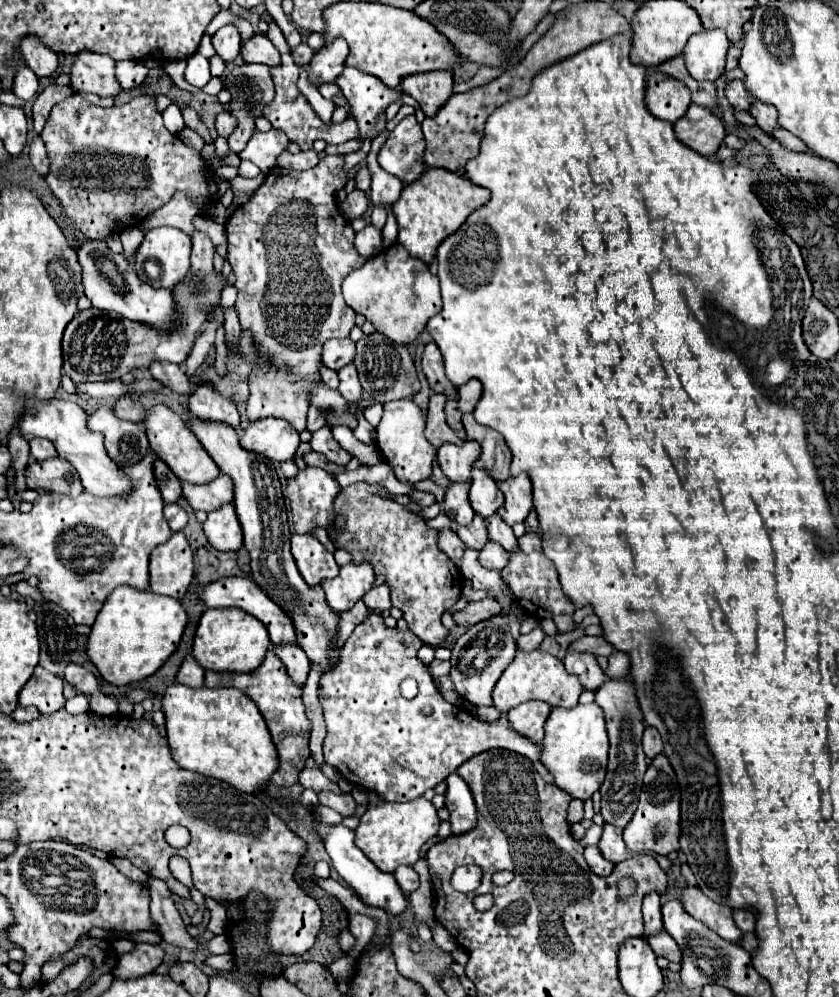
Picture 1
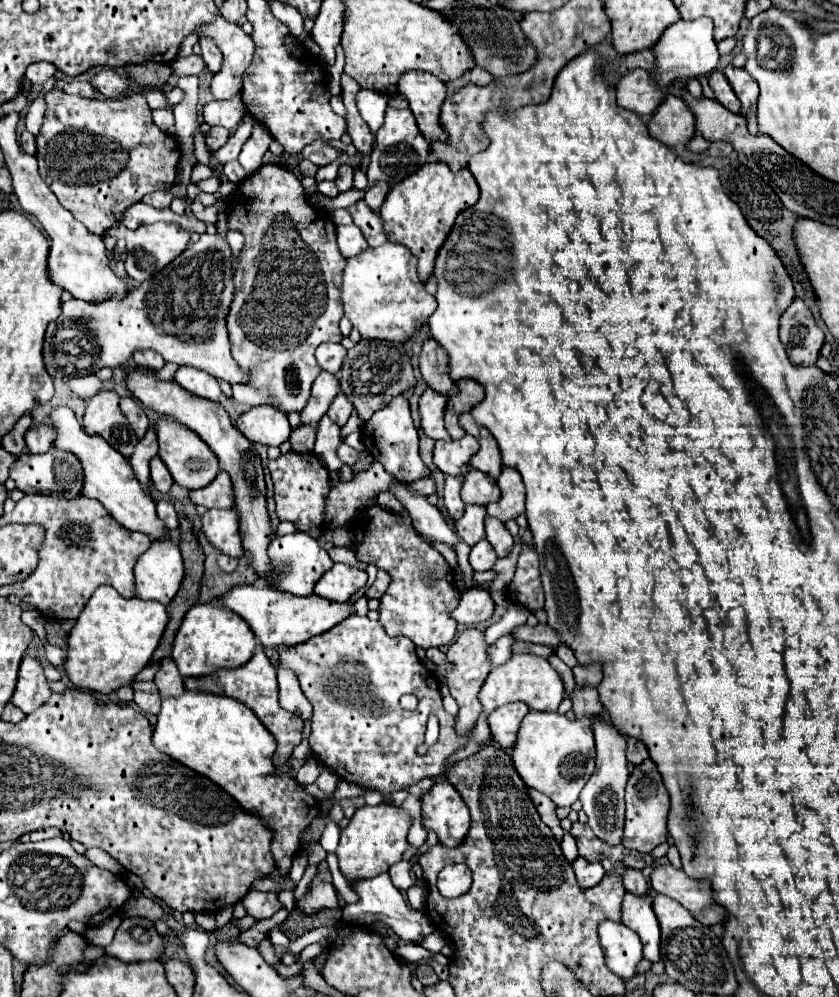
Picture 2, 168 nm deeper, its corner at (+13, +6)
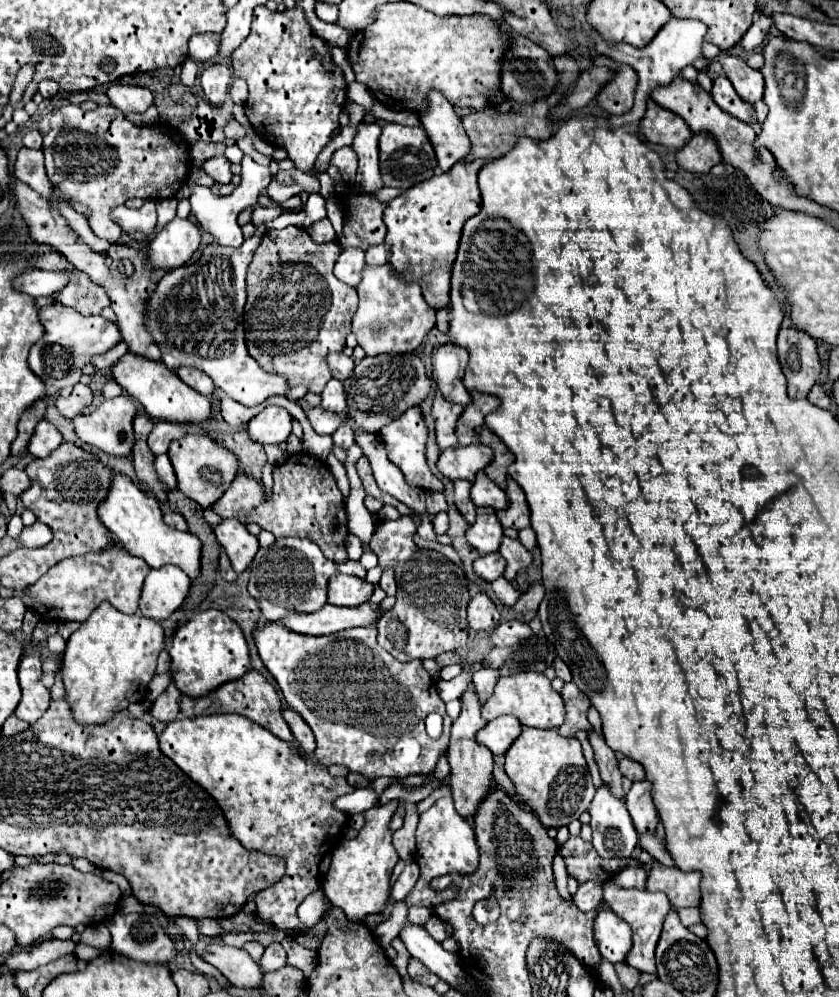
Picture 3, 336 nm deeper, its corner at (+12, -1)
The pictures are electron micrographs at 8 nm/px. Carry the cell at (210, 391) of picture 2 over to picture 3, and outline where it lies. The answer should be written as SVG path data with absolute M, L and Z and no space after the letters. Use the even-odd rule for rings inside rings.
M178 367L176 373L178 373L178 377L180 377L186 385L190 385L192 389L196 389L198 393L202 393L202 395L206 395L206 397L212 397L212 395L214 395L216 387L214 387L212 379L210 379L208 375L204 375L200 369L194 369L194 367Z

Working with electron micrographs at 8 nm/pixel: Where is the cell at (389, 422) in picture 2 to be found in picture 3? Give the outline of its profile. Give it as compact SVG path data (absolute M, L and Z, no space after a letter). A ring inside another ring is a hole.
M412 407L410 411L406 411L400 419L392 421L390 425L386 425L380 431L380 439L386 445L388 451L388 459L404 473L404 479L408 485L424 489L424 491L444 491L444 485L438 477L432 475L432 471L426 465L426 441L428 441L428 427L422 419L422 411L420 407Z

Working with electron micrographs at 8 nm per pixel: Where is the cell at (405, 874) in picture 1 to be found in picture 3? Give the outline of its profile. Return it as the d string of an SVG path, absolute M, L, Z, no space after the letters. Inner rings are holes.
M410 861L406 867L404 867L404 871L400 873L400 877L396 879L396 883L394 883L394 887L392 887L392 897L394 897L394 901L400 901L400 899L404 899L410 891L412 891L412 887L416 885L416 881L418 881L418 865L414 863L414 861Z

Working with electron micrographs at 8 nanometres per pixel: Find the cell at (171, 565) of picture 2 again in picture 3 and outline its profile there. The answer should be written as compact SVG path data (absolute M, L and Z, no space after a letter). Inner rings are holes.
M164 565L162 569L150 569L140 597L140 613L154 621L164 621L184 603L188 589L190 579L180 567Z

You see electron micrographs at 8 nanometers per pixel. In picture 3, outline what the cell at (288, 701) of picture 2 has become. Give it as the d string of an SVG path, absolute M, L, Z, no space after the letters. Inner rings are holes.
M290 707L284 709L284 719L286 719L286 723L288 723L296 743L302 747L302 751L306 755L312 755L314 749L316 749L316 741L314 741L314 735L312 735L308 723L294 709L290 709Z

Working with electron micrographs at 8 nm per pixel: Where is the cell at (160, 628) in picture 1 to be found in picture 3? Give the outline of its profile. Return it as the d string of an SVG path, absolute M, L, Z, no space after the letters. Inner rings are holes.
M102 601L94 613L70 635L64 657L62 657L62 681L66 689L68 705L80 725L104 725L114 713L126 709L130 703L140 703L146 699L146 689L150 679L156 675L156 659L164 645L164 631L158 621L144 615L124 615L114 609L108 601Z

